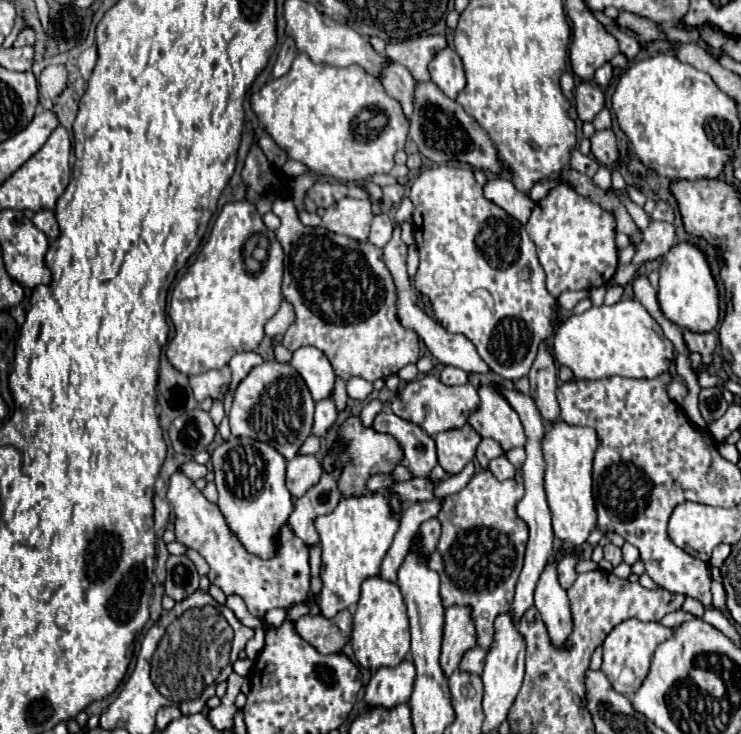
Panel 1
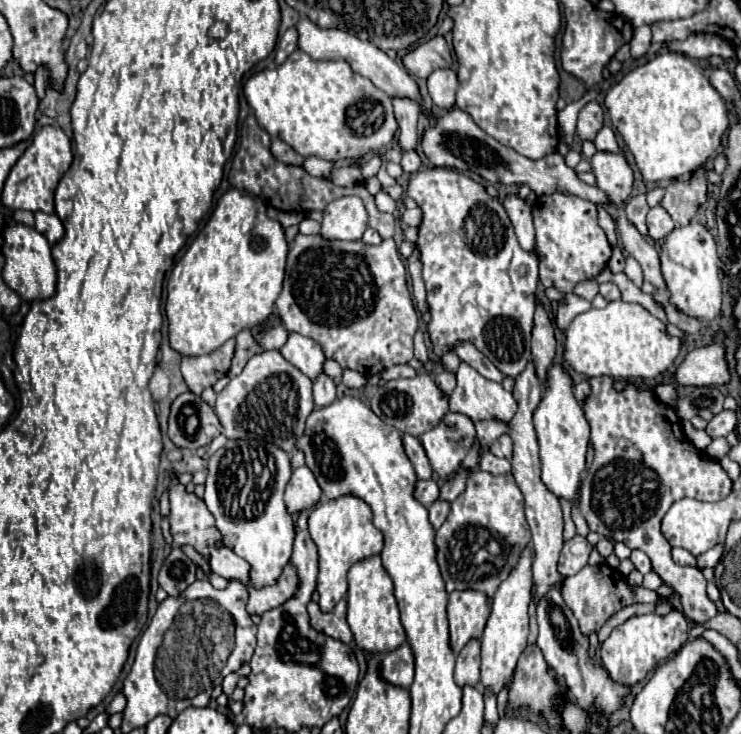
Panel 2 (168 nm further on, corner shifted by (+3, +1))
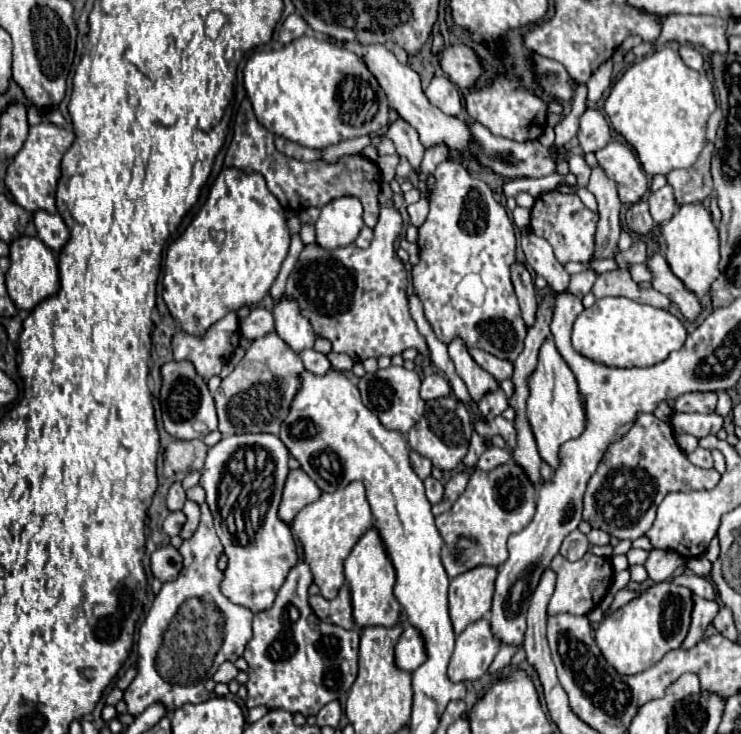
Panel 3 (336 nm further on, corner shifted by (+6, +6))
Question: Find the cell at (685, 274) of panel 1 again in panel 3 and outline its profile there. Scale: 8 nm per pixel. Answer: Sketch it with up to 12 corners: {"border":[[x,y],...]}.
{"border":[[687,204],[661,224],[671,272],[703,298],[719,276],[711,214]]}

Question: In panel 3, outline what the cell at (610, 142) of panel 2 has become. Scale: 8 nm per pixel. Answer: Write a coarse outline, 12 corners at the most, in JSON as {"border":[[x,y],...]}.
{"border":[[611,140],[595,156],[629,206],[645,196],[647,176],[627,144]]}

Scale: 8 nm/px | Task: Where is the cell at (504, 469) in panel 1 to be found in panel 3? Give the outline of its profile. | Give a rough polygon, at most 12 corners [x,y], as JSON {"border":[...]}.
{"border":[[491,446],[481,454],[477,468],[493,470],[511,460],[507,448]]}

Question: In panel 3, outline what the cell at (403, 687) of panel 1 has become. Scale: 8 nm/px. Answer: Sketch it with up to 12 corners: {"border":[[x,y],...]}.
{"border":[[405,626],[395,646],[395,664],[413,672],[425,662],[419,632]]}

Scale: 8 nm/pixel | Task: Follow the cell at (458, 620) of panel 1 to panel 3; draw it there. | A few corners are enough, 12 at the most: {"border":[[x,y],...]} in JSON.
{"border":[[479,566],[449,582],[455,634],[491,610],[497,570]]}

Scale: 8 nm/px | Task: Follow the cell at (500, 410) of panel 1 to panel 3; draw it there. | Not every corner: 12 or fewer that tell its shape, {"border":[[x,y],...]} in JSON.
{"border":[[461,340],[449,344],[459,378],[477,404],[499,382],[475,364]]}

